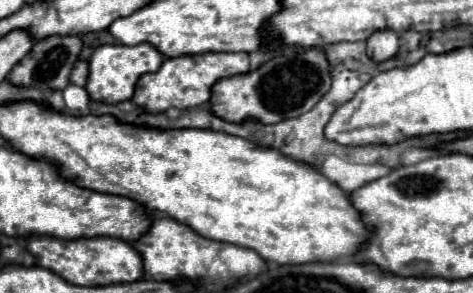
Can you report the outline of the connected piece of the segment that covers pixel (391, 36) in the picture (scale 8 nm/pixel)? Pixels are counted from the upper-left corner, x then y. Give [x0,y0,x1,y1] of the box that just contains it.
[367,31,399,63]

